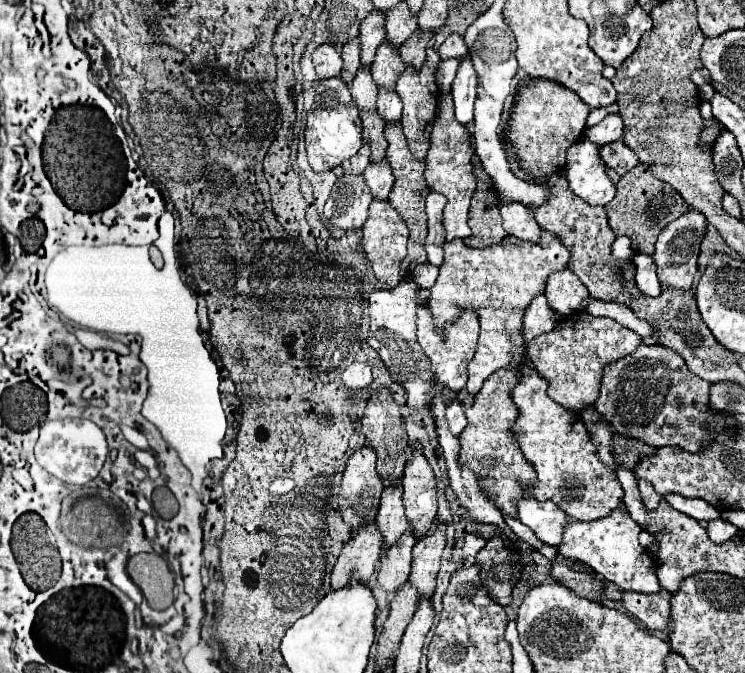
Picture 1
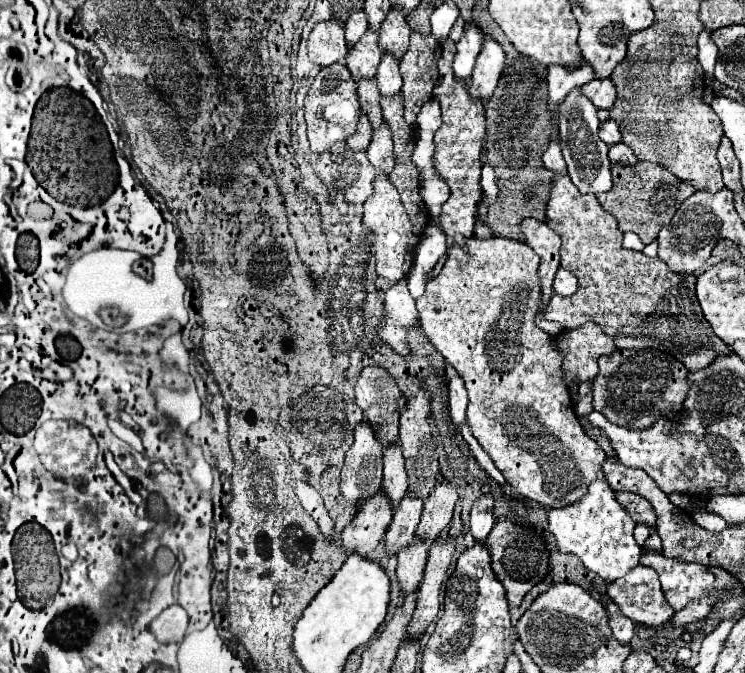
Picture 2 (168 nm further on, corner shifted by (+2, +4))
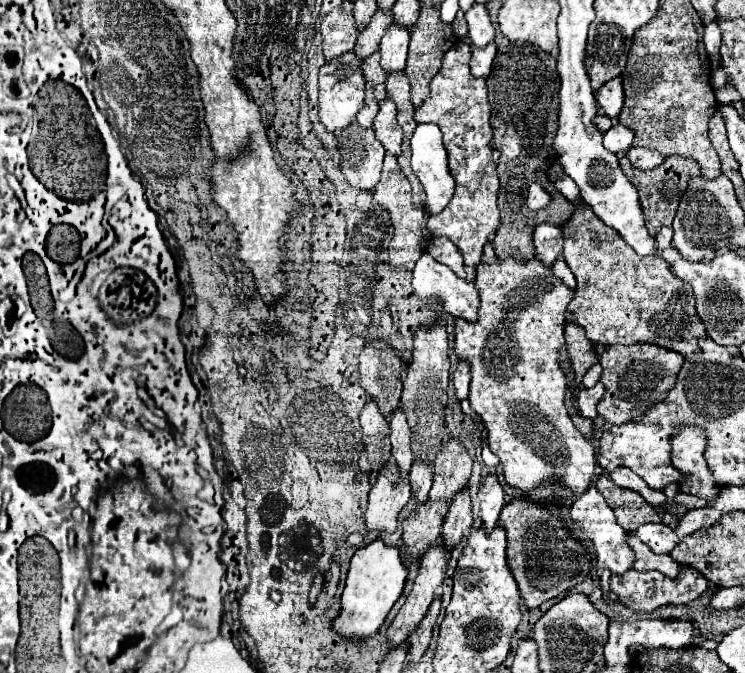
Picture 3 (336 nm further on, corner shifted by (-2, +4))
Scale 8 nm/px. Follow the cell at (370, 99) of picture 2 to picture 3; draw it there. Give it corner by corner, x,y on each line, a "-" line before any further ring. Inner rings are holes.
375,52
373,56
369,56
369,58
363,62
363,74
365,74
365,80
373,84
377,102
381,102
381,100
387,96
387,92
385,92
385,78
387,78
387,72
381,68
379,58
381,58
381,54

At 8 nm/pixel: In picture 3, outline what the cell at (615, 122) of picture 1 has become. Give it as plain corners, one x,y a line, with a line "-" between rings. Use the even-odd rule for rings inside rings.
615,124
611,130
603,134
603,146
619,156
623,156
631,148
631,142
633,142
633,130
625,128
623,124

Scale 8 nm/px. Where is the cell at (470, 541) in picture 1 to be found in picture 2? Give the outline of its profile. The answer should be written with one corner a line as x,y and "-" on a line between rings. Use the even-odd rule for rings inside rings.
485,494
485,496
479,496
475,502
473,502
473,508
471,508
471,524
469,524
469,532
473,534
473,538
483,544
491,532
495,524
495,518
493,518
493,496
491,494

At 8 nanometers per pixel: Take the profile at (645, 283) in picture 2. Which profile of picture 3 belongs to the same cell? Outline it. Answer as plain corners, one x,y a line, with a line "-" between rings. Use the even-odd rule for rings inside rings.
587,204
577,206
573,216
561,226
565,236
563,256
577,278
575,298
567,308
567,322
585,328
591,342
637,344
649,342
675,350
683,356
697,356
697,338
707,336
695,312
695,296
687,282
669,272
665,260
635,254
613,228
607,228

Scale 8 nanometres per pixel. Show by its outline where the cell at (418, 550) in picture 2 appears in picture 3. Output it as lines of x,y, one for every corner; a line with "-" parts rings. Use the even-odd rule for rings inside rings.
427,500
421,508
413,508
403,522
403,542
413,556
423,556
423,552
439,540
443,518
449,510
445,500

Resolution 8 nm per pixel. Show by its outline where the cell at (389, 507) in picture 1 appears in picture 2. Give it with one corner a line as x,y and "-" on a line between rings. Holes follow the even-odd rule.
399,446
385,448
383,452
383,492
391,500
391,506
397,508
407,492
407,474
405,474
405,462
401,456

